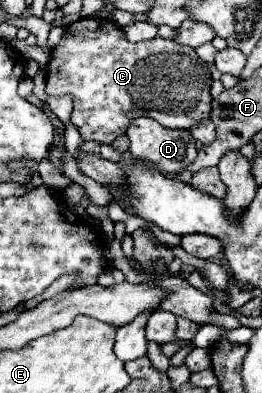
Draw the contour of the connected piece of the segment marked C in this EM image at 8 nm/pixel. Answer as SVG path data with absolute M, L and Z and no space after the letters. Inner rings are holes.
M79 19L71 23L63 35L63 39L53 47L51 59L47 63L45 75L45 93L47 95L65 95L71 93L75 99L75 107L71 113L71 123L79 129L83 141L97 143L113 143L119 135L125 133L129 121L135 117L151 117L163 127L171 129L187 129L197 125L211 115L211 71L209 65L199 59L193 47L183 47L175 41L155 37L151 41L129 43L121 27L111 23L109 19Z

